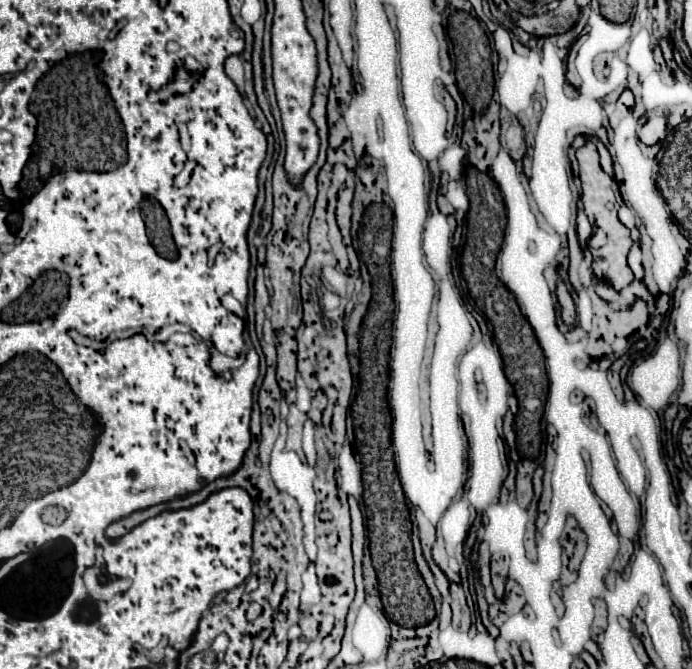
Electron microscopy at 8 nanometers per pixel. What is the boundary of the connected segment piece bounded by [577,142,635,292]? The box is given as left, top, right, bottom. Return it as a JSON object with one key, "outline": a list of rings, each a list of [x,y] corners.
{"outline":[[[589,142],[585,148],[577,150],[577,160],[581,166],[581,182],[583,182],[583,206],[585,206],[585,214],[589,216],[591,224],[595,226],[595,232],[599,230],[603,234],[605,242],[599,242],[597,246],[589,244],[589,250],[593,254],[593,272],[597,278],[607,280],[617,292],[621,292],[623,288],[627,288],[633,282],[633,272],[627,266],[627,254],[633,246],[633,240],[629,236],[629,228],[625,228],[619,218],[617,218],[617,200],[615,200],[615,192],[611,188],[611,178],[603,172],[601,164],[599,164],[599,152],[597,146],[593,142]]]}

